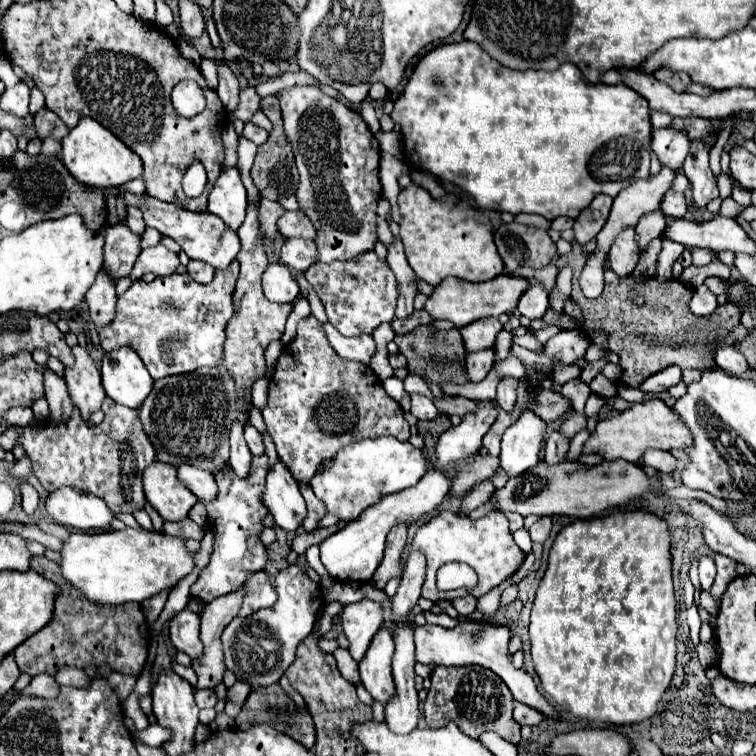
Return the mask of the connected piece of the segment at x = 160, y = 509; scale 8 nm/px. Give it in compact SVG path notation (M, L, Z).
M156 460L144 470L142 476L144 494L148 504L164 518L164 520L184 520L190 508L198 502L198 498L176 478L176 468Z

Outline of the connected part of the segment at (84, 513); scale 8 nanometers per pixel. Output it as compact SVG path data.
M58 488L58 492L52 492L46 500L46 510L58 524L78 530L110 530L116 518L98 496L78 488Z

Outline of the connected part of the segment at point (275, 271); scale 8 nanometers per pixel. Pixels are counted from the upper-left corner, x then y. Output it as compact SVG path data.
M280 262L270 264L266 268L266 274L262 276L262 288L264 288L266 298L270 302L278 302L278 304L292 304L300 294L300 288L298 288L294 276Z

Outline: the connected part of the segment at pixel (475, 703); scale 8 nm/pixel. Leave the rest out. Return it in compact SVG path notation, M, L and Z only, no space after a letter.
M436 666L432 672L432 688L424 702L424 720L430 728L442 728L454 722L470 738L492 730L512 744L520 744L520 724L512 718L512 694L508 686L492 670L482 666Z

